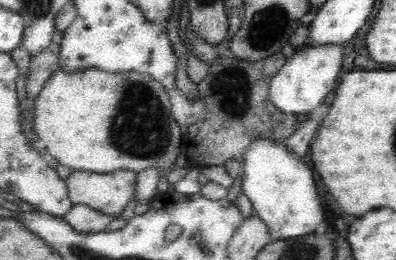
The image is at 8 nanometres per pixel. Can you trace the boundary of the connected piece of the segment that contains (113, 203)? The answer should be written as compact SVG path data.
M123 169L108 175L73 171L65 179L65 185L73 205L83 204L118 218L134 198L135 175L133 171Z

